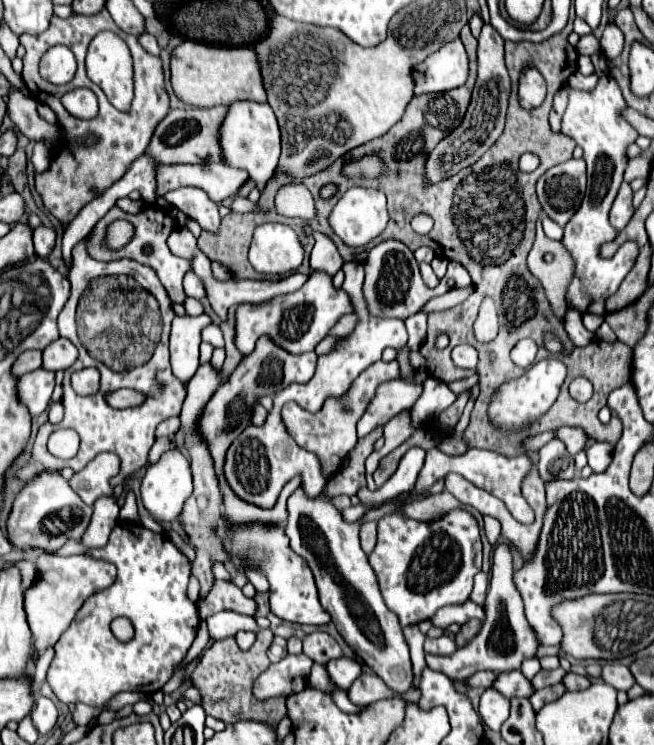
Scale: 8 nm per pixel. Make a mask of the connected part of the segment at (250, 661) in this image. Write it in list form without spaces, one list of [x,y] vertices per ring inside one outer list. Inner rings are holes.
[[[260,630],[254,646],[248,652],[242,652],[234,638],[216,640],[210,644],[208,650],[204,650],[196,670],[190,674],[190,680],[202,694],[202,708],[206,710],[206,714],[226,724],[234,724],[240,720],[258,720],[276,726],[280,722],[280,718],[286,714],[286,698],[270,698],[268,702],[262,702],[256,700],[252,694],[252,686],[258,674],[262,674],[270,666],[266,650],[272,644],[272,638],[272,630]]]

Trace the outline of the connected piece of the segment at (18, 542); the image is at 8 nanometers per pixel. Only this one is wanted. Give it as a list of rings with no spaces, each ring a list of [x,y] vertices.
[[[40,470],[38,476],[24,484],[24,488],[16,494],[12,502],[12,510],[6,520],[8,540],[14,546],[14,550],[28,550],[28,548],[40,548],[46,554],[54,554],[60,550],[68,540],[82,540],[82,534],[86,532],[90,524],[92,508],[82,502],[82,498],[70,488],[68,480],[60,476],[58,470]]]

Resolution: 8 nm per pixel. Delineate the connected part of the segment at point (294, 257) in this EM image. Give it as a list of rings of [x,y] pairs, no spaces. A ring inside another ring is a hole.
[[[265,223],[256,228],[254,232],[254,240],[250,246],[250,264],[254,266],[254,270],[258,270],[260,274],[290,274],[296,272],[298,266],[304,260],[304,248],[298,240],[298,235],[289,226],[281,223]]]

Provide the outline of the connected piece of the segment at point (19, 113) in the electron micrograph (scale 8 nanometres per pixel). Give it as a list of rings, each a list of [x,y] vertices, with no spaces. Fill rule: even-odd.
[[[16,90],[10,92],[8,116],[14,120],[18,130],[24,136],[28,136],[30,140],[44,140],[44,138],[60,140],[60,136],[62,136],[58,126],[52,126],[40,118],[40,114],[36,110],[36,102],[22,92],[16,92]]]

